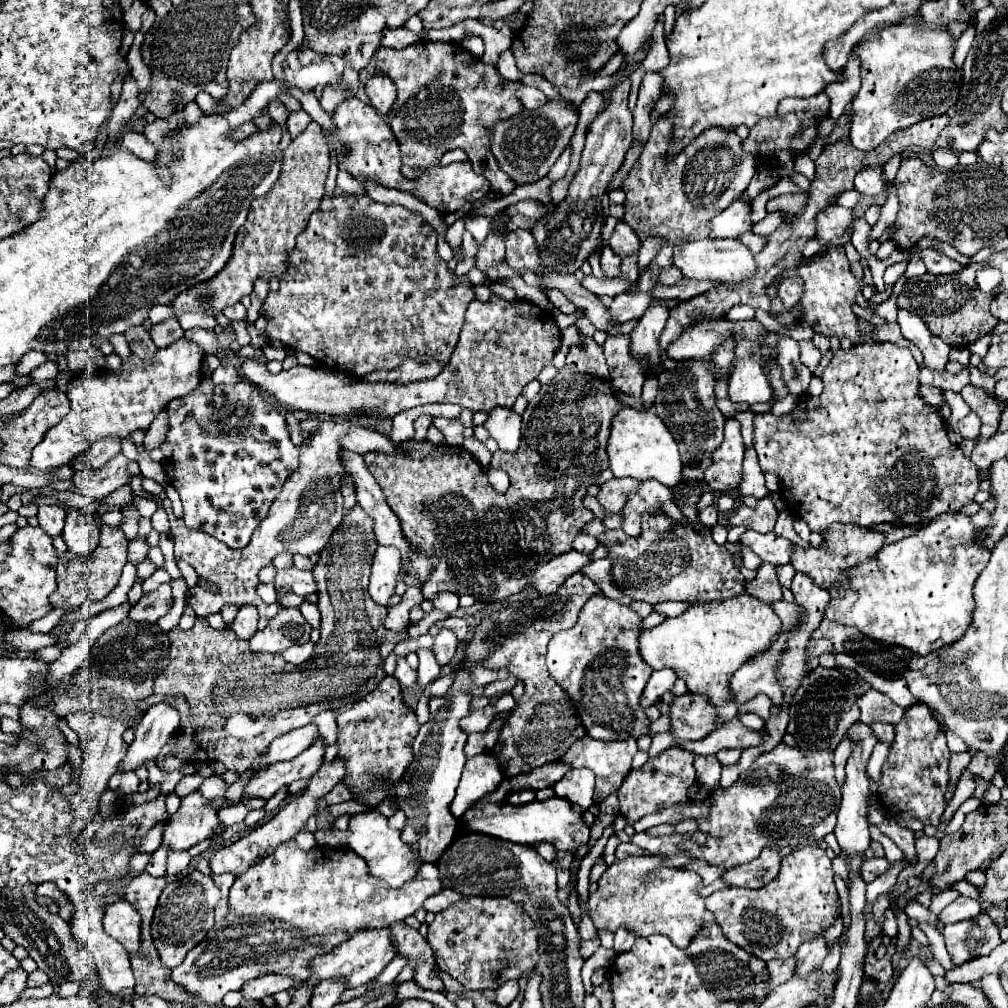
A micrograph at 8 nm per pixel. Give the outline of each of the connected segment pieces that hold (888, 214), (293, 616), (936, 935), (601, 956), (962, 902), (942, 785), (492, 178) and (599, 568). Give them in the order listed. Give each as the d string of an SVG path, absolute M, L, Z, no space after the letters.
M889 182L886 184L887 188L887 200L882 206L880 218L877 223L872 226L872 232L870 232L870 238L868 240L880 240L882 232L890 227L896 218L899 209L899 201L897 196L897 189Z
M284 608L262 632L256 632L248 644L250 650L258 654L282 654L294 644L310 642L310 630L310 624L298 608Z
M910 922L910 924L916 924L918 928L922 928L922 930L924 930L924 934L926 934L926 936L928 936L928 940L930 940L930 947L934 958L942 964L946 971L960 966L953 963L951 958L948 956L944 938L943 936L940 936L940 932L938 932L934 926L918 924L918 922Z
M600 946L593 956L584 962L582 966L582 980L584 980L584 986L586 986L586 994L592 994L590 976L592 976L599 967L611 968L616 955L614 949L606 949Z
M960 896L952 904L948 904L940 916L938 916L938 928L942 928L948 922L960 922L960 920L970 920L974 914L980 912L980 904L974 898Z
M914 704L906 710L902 722L894 724L896 738L890 746L890 756L882 766L882 782L878 798L884 804L886 812L898 816L904 810L910 810L920 822L938 826L940 814L946 808L944 792L948 782L948 762L950 750L946 746L946 730L932 716L926 704Z
M414 42L406 48L378 48L376 52L376 70L384 76L392 78L392 82L398 88L398 98L388 114L388 124L392 132L398 138L402 162L410 168L426 168L440 162L440 158L454 148L460 148L468 154L468 160L474 168L474 172L482 174L490 182L490 190L498 192L502 196L510 194L516 188L516 182L502 172L498 166L498 160L494 158L490 150L490 134L494 130L496 122L508 120L514 114L522 112L522 102L516 98L516 92L522 88L522 82L504 80L496 66L490 66L476 58L474 54L458 48L458 44L442 44L442 42Z
M600 558L600 560L590 562L590 566L584 566L580 572L586 574L588 578L592 578L592 580L596 582L596 586L600 586L600 590L602 590L606 596L610 596L610 598L614 598L614 600L620 600L624 594L622 594L622 590L618 588L618 584L614 582L610 568L612 568L610 560Z

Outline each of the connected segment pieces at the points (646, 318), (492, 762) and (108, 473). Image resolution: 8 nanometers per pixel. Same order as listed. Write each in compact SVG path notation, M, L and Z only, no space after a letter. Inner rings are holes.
M658 304L658 306L650 306L644 316L638 320L638 326L632 330L634 334L634 354L638 354L638 358L642 358L642 354L646 354L650 358L648 366L658 364L658 338L662 328L666 326L668 320L668 306Z
M476 754L466 760L460 786L450 804L454 818L460 818L478 798L494 792L496 786L504 780L500 760L494 754Z
M118 452L106 466L98 470L86 468L84 472L76 472L74 476L74 492L90 498L90 500L100 500L120 486L130 482L130 472L128 472L128 458Z

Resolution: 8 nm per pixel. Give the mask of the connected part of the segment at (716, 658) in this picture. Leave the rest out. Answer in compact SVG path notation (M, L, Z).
M740 594L728 600L692 604L684 614L666 618L656 628L642 630L640 654L654 670L672 668L676 676L686 680L689 693L710 696L716 706L724 706L736 700L730 688L734 672L750 662L754 654L770 648L780 628L782 622L770 604L750 594Z

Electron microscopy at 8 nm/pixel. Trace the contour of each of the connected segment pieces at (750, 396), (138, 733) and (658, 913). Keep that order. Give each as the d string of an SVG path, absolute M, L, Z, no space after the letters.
M738 342L734 370L730 374L730 398L734 402L768 402L772 386L760 366L760 348L752 342Z
M160 702L156 706L150 706L134 730L134 740L128 746L128 754L120 762L118 770L134 770L146 760L154 760L160 754L162 746L178 732L178 728L180 712L172 704Z
M628 856L624 860L616 860L598 880L598 890L594 894L590 894L588 900L588 908L594 920L594 926L598 930L608 928L612 932L616 932L618 926L624 926L628 930L634 930L638 936L650 936L650 934L664 934L668 936L674 946L678 946L680 950L686 950L690 940L702 930L704 924L714 922L714 914L706 908L704 904L704 896L700 894L700 876L692 870L684 870L684 868L668 868L668 866L660 866L664 864L666 856Z

